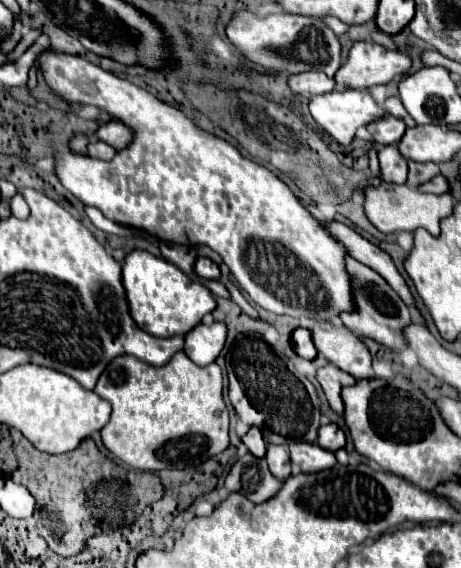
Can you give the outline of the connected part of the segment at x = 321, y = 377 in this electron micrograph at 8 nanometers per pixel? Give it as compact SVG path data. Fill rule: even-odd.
M327 364L323 368L317 370L317 380L327 396L327 402L329 406L337 412L337 414L343 414L343 402L341 402L341 388L343 386L351 386L355 384L355 380L351 376L347 376L345 372L337 370L337 366L333 364Z

